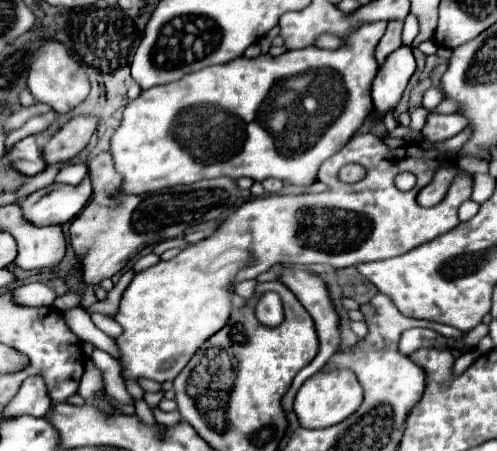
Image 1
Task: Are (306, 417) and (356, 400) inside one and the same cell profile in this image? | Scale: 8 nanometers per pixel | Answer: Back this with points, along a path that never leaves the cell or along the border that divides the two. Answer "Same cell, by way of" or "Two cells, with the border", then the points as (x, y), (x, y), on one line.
Same cell, by way of (320, 414)

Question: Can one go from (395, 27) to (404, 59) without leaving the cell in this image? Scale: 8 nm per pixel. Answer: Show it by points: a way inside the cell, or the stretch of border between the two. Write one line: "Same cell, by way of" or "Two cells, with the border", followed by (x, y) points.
Two cells, with the border (379, 65), (383, 65), (385, 59), (392, 52), (394, 52), (394, 50), (397, 50), (398, 48), (400, 48), (400, 46), (403, 45)

